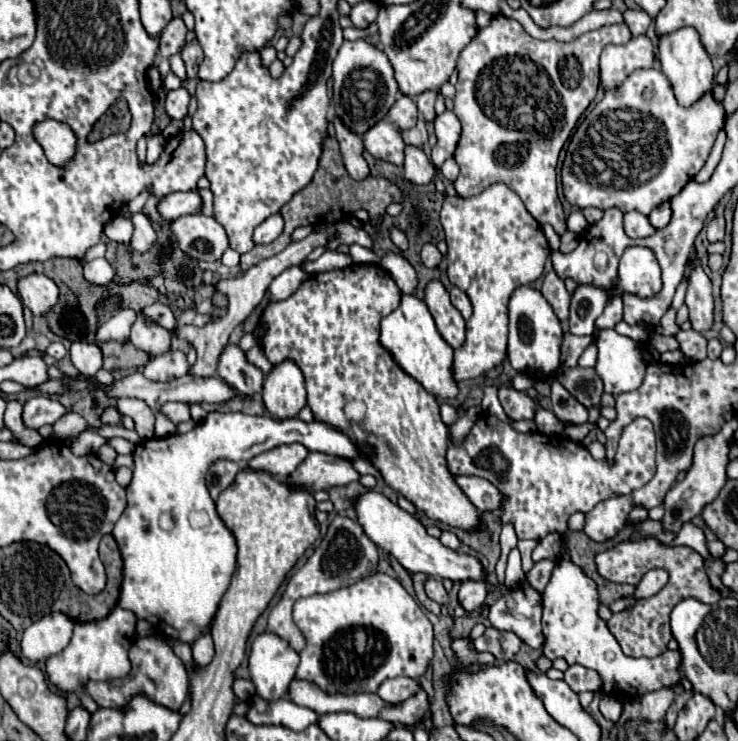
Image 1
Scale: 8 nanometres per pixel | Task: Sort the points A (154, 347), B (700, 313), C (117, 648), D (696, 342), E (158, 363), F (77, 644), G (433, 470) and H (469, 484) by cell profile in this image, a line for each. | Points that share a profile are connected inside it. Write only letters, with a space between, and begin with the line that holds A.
A
B
C F
D
E
G
H

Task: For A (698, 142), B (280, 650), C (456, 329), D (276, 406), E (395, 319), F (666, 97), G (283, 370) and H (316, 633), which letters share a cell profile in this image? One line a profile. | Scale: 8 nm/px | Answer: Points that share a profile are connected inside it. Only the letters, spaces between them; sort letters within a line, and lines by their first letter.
A F
B
C
D G
E
H

